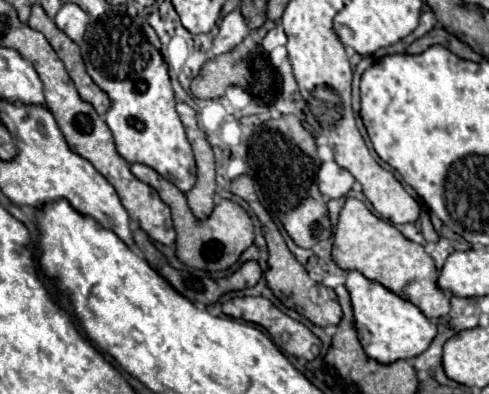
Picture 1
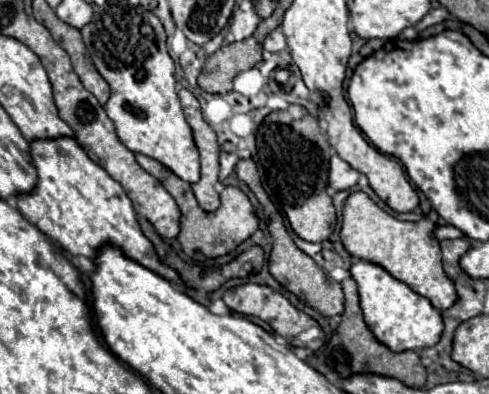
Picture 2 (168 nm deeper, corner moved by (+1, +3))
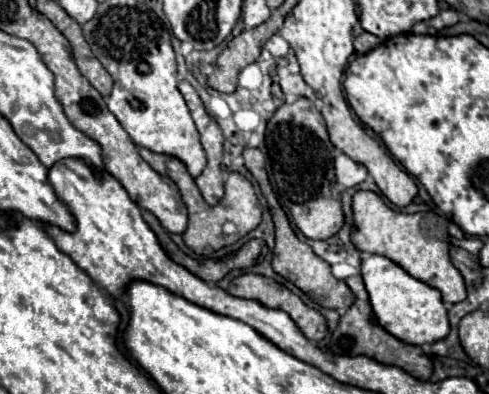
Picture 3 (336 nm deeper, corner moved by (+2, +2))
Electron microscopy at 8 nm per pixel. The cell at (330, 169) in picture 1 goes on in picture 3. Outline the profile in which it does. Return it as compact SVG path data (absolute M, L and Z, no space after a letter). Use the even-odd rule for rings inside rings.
M338 154L338 156L336 156L334 168L336 168L336 180L338 180L344 188L358 186L358 184L364 182L366 176L368 176L366 166L354 162L354 160L348 158L346 154Z

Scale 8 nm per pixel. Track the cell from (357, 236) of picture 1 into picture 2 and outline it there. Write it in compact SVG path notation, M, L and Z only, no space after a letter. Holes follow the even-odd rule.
M357 191L347 197L343 207L341 243L345 245L349 255L381 265L387 273L409 285L415 293L427 297L435 309L445 311L457 301L457 293L453 283L443 273L439 243L431 239L433 229L435 223L431 223L429 219L421 219L419 223L399 221L385 213L365 193Z

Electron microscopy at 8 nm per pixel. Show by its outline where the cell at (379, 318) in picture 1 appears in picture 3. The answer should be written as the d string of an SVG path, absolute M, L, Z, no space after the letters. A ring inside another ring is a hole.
M370 254L364 258L362 278L370 294L370 304L374 308L374 314L384 330L394 334L402 342L410 342L418 346L432 344L448 336L450 332L448 312L446 312L446 304L442 302L442 294L438 288L432 288L416 280L396 262L380 254Z

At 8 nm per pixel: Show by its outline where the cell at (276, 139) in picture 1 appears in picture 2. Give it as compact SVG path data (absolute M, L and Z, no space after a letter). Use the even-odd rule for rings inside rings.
M289 105L285 111L269 113L257 131L259 175L269 199L291 223L291 229L305 241L325 241L335 227L335 207L327 195L327 171L331 147L319 133L317 119L305 107Z

